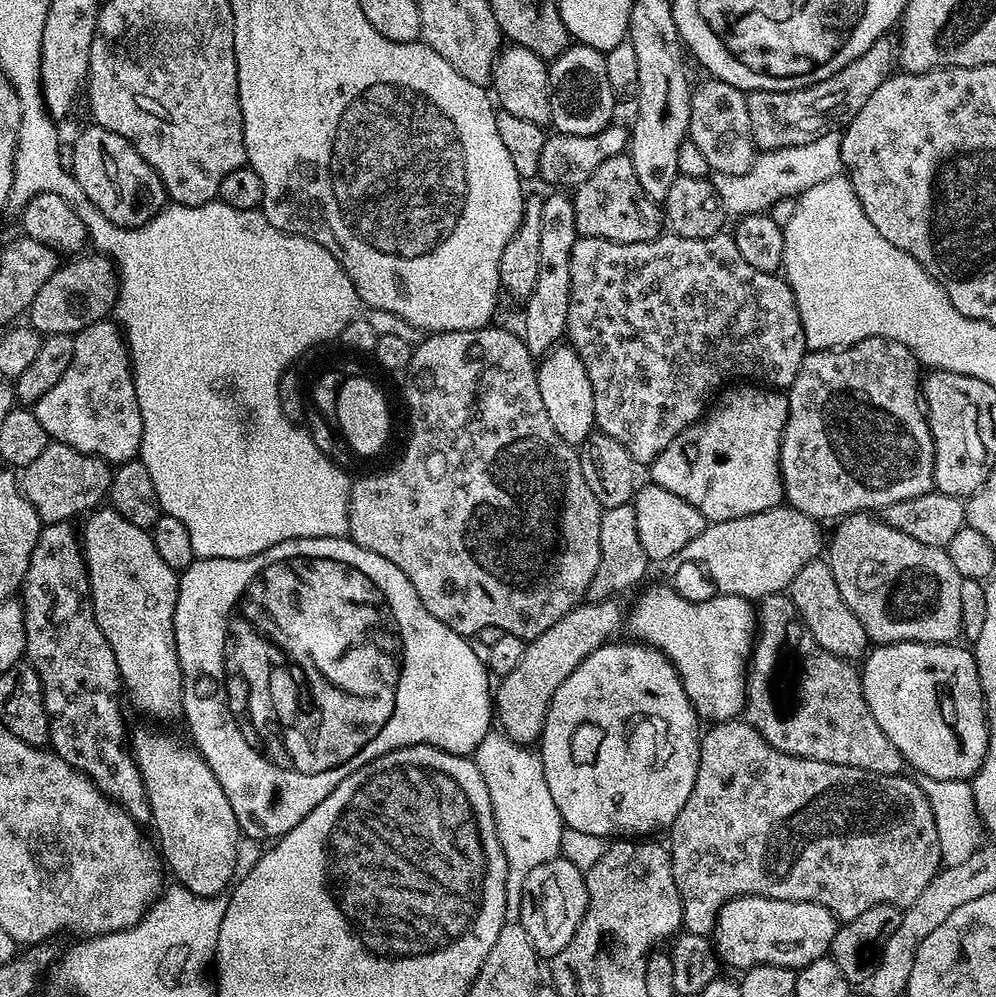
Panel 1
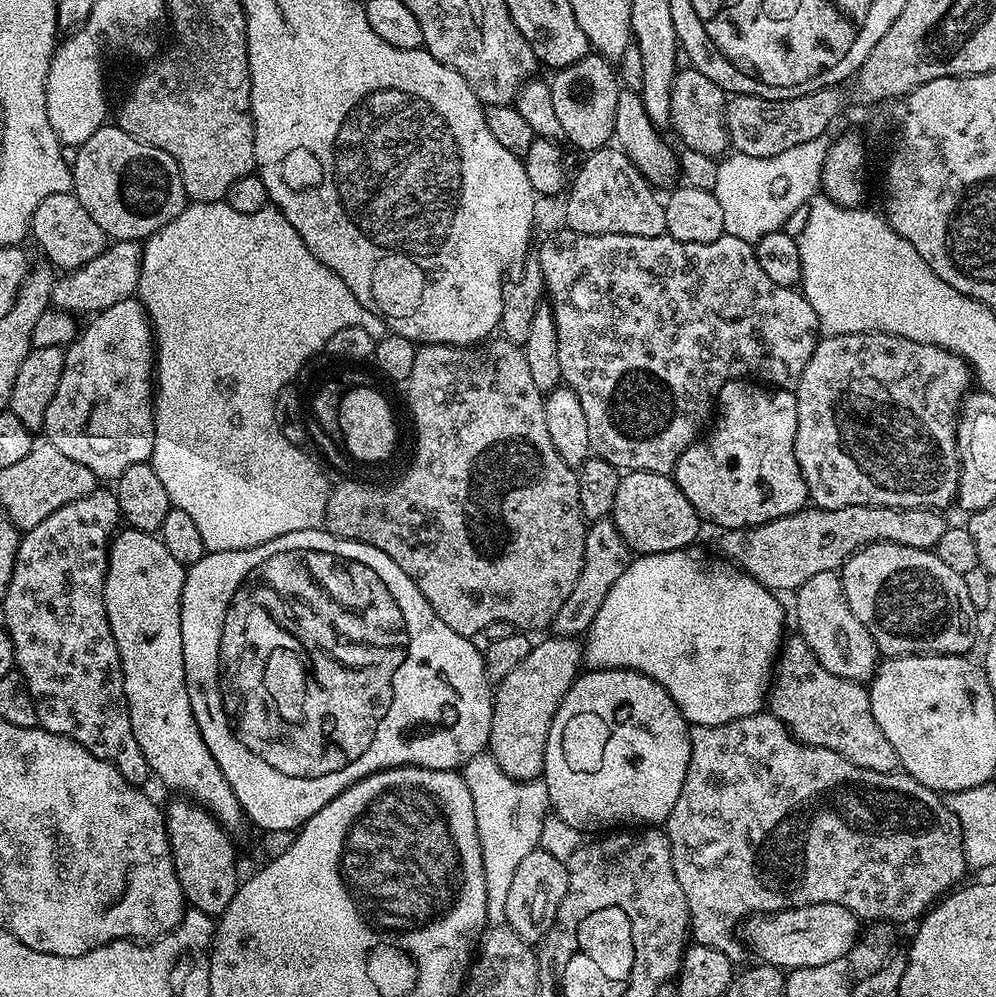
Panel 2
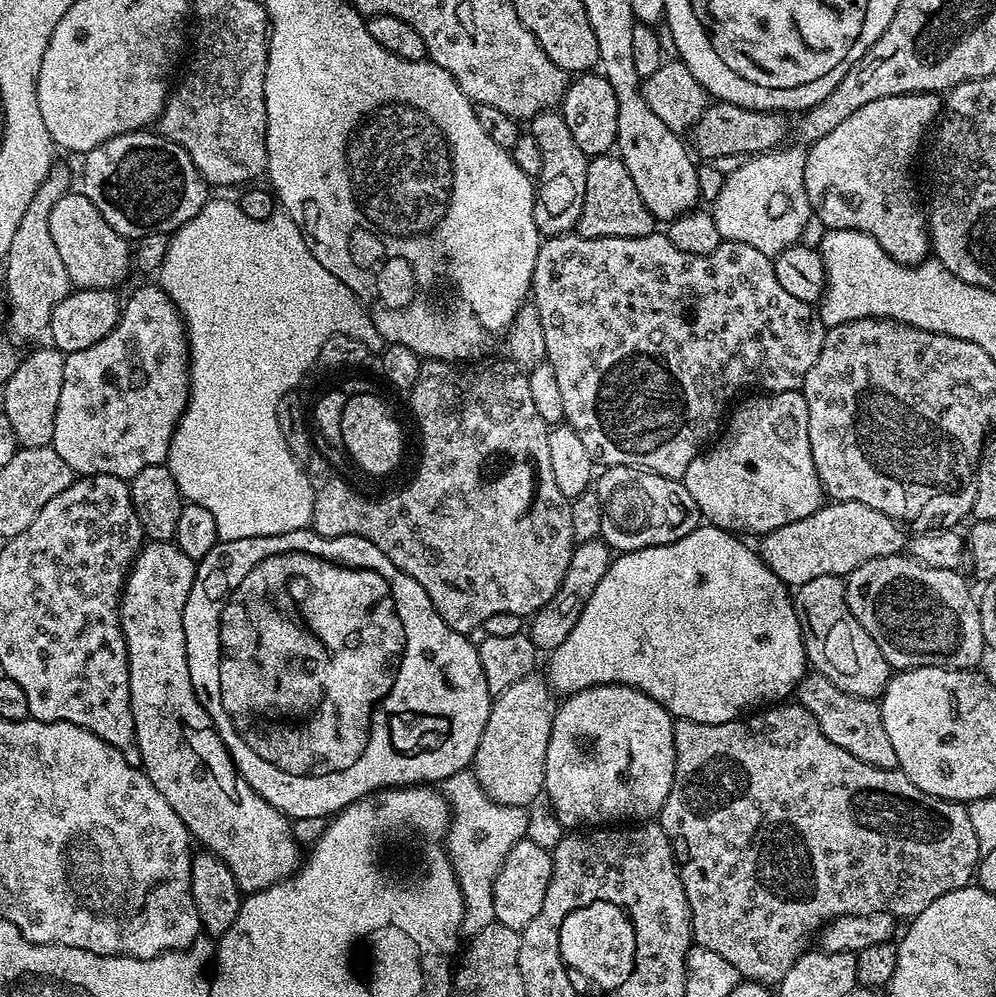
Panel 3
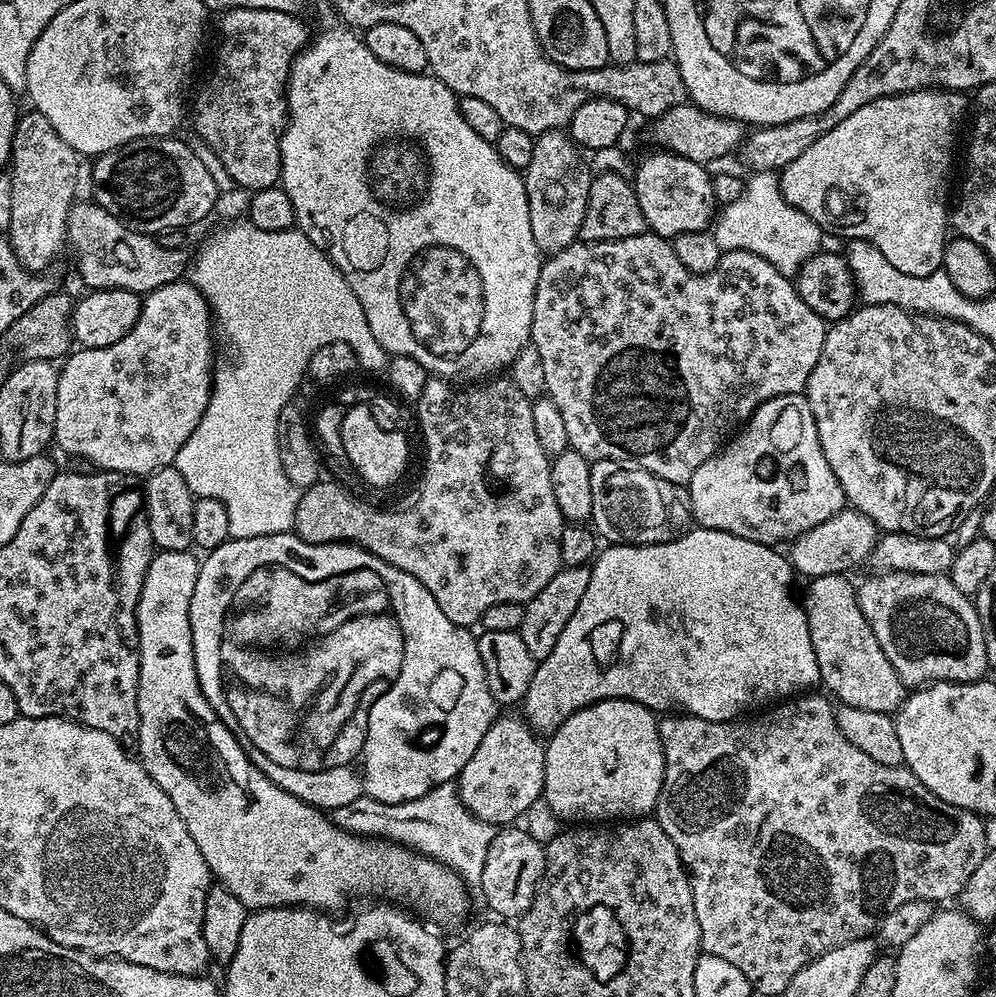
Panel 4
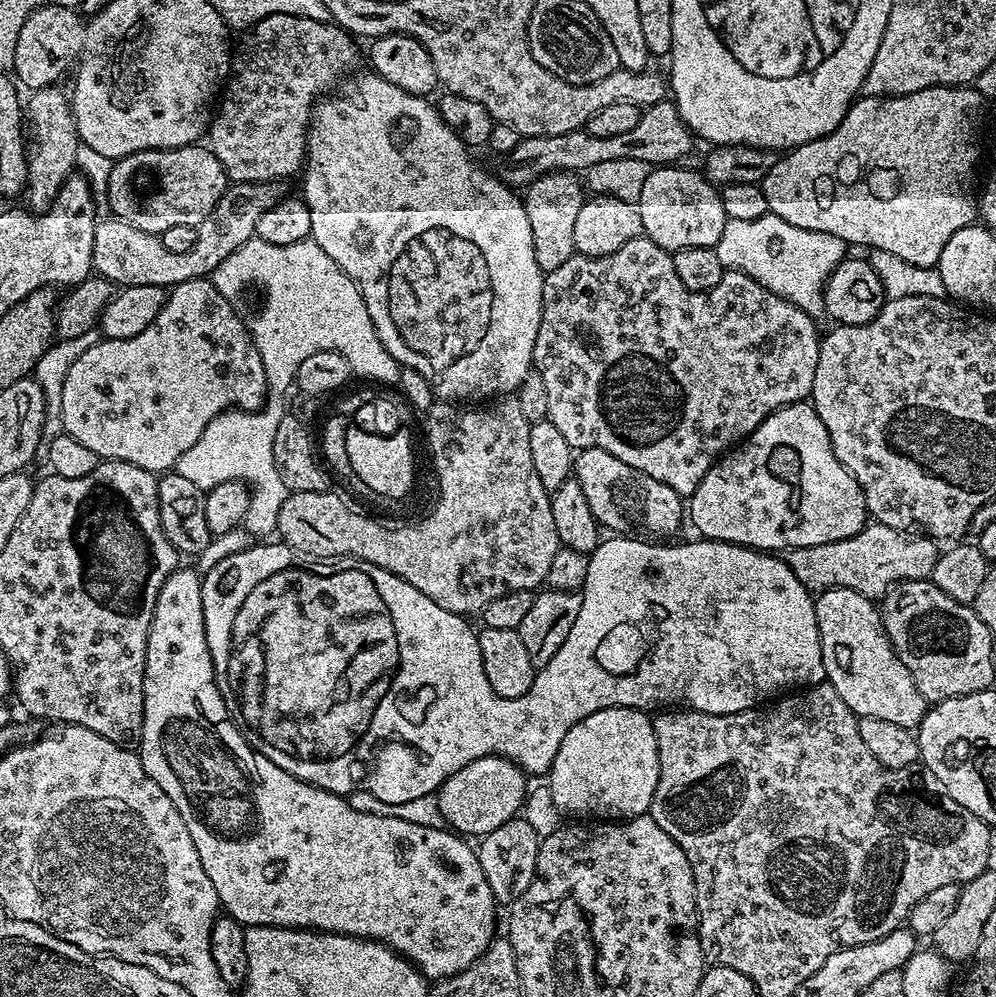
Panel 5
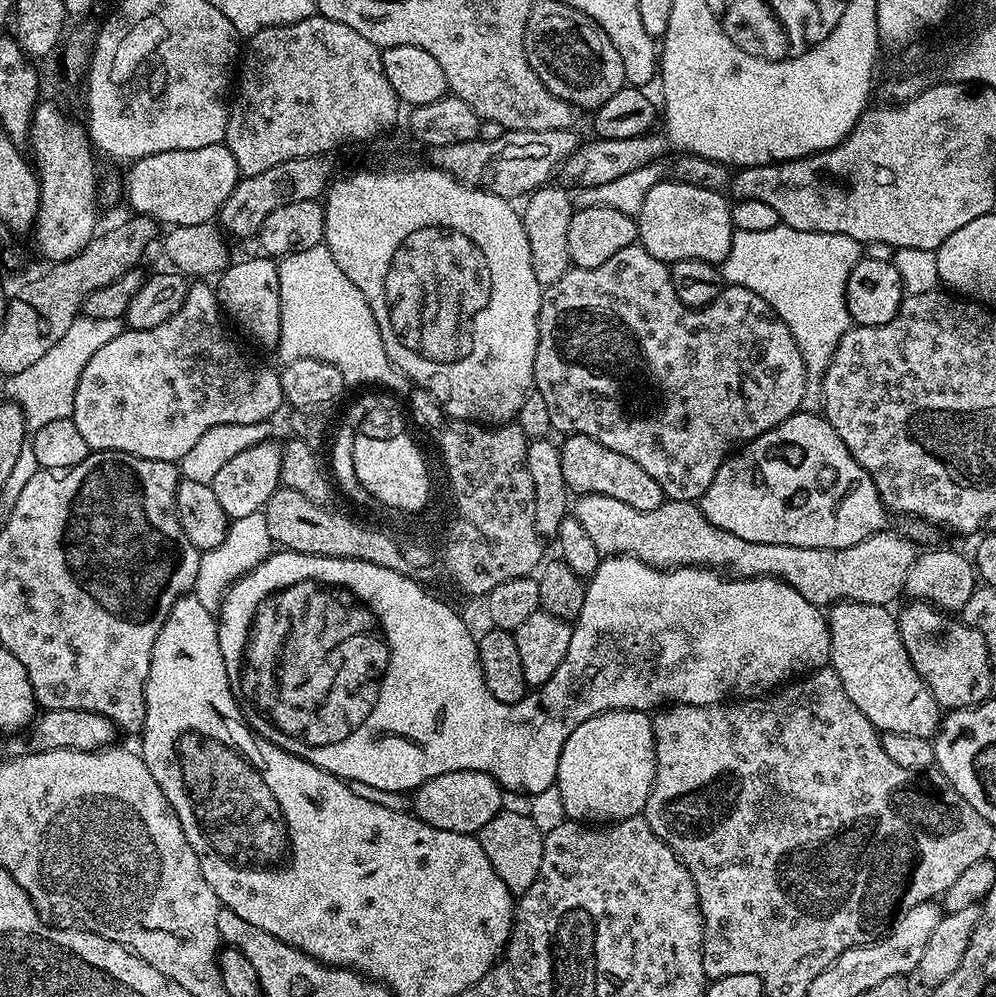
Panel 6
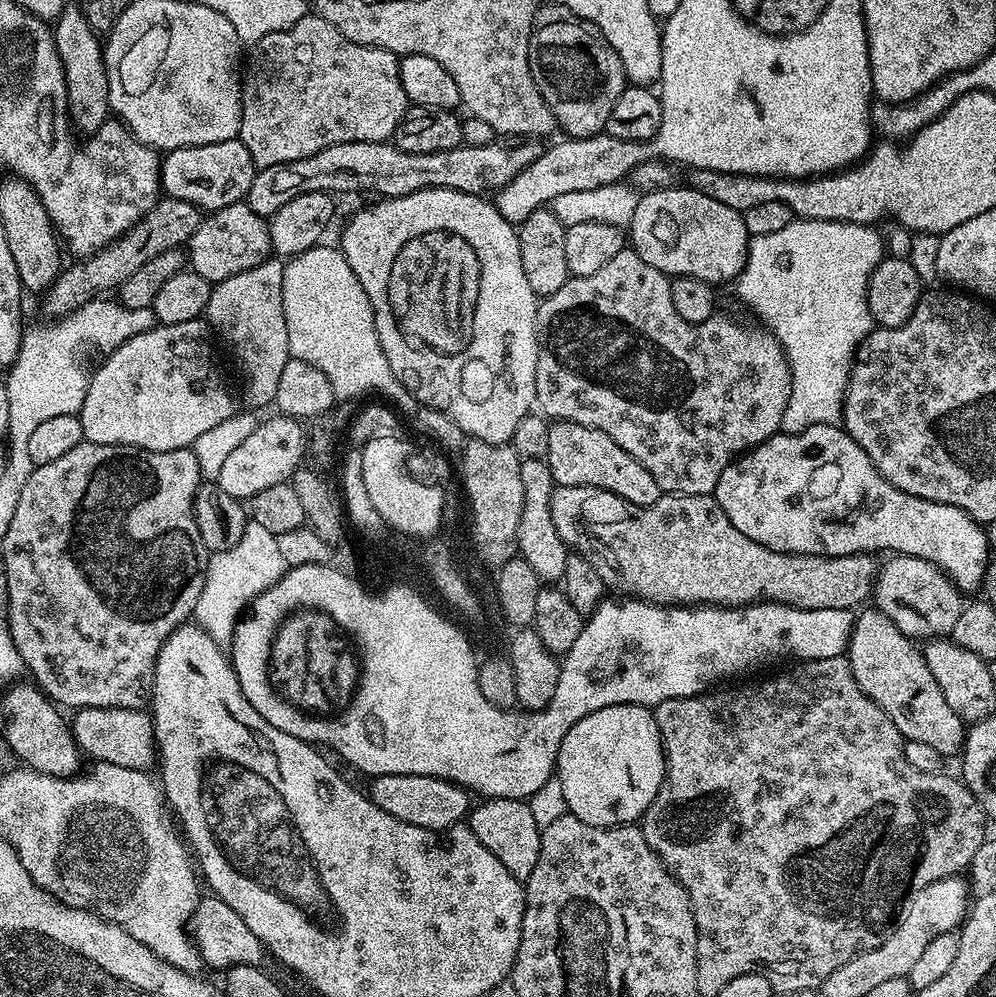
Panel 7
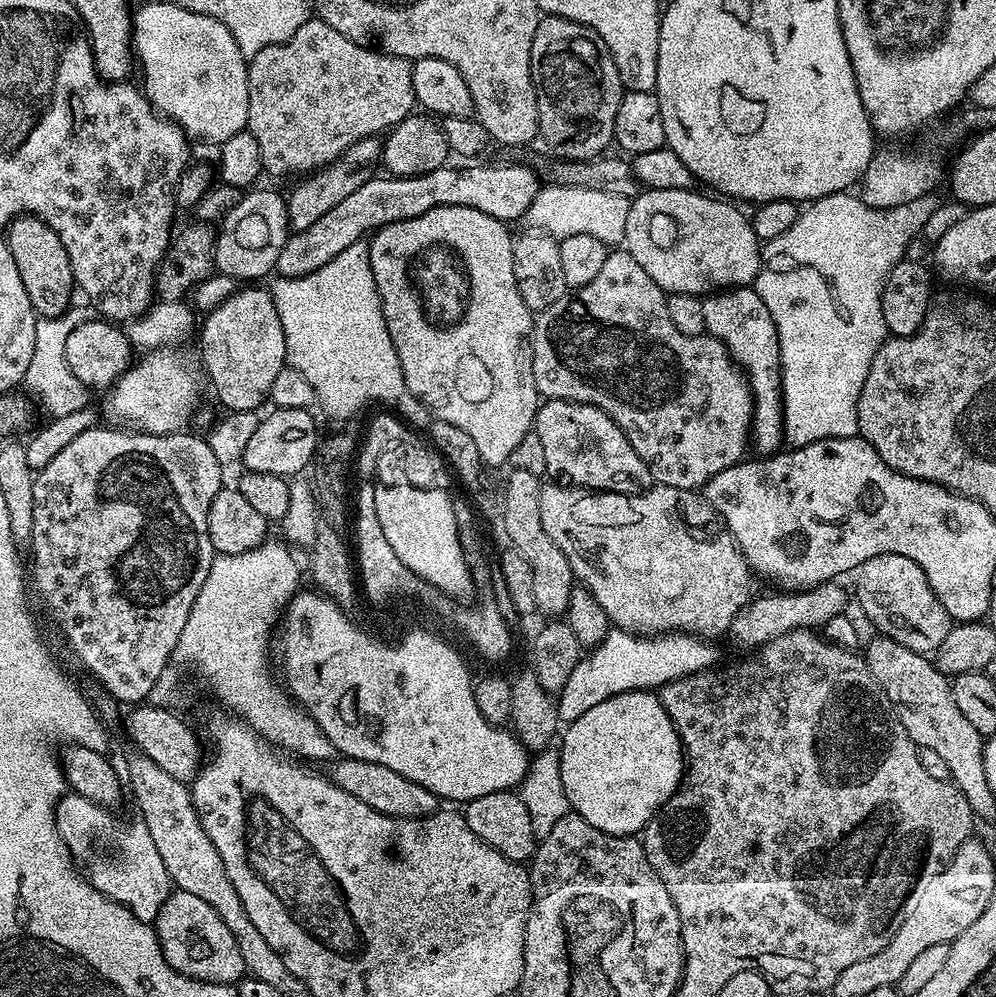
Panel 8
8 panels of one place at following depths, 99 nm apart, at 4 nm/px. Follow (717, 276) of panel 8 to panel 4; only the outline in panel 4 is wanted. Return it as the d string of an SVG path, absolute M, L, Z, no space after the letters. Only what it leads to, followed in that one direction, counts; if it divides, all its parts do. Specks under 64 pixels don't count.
M656 150L653 153L637 166L634 175L636 197L638 206L642 206L645 225L665 238L705 231L718 212L709 169L673 152Z

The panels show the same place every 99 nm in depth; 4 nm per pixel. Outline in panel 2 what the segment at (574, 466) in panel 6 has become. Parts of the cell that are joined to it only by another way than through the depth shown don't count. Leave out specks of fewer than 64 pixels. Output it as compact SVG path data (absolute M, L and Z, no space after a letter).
M625 471L614 494L610 518L629 549L646 556L687 549L702 527L699 514L690 506L690 498L682 494L671 475L662 472Z

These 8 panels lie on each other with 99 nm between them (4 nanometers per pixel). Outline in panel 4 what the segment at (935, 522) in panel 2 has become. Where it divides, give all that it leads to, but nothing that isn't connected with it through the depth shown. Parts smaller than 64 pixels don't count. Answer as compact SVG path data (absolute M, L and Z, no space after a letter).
M845 507L843 512L834 514L834 518L826 518L814 530L806 530L806 534L797 536L791 541L790 559L793 569L800 572L804 578L825 576L826 574L848 574L851 568L867 561L876 548L878 529L873 520L866 514L856 511L855 508Z

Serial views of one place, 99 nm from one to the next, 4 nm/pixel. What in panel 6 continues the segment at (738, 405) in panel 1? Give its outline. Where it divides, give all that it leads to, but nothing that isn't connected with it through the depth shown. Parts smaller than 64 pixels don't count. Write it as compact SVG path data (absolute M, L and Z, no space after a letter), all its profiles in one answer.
M812 410L795 412L794 415L783 420L778 426L771 428L766 434L748 441L739 450L733 451L728 459L722 462L718 474L714 474L714 482L710 482L706 494L700 497L698 503L705 518L714 526L718 526L730 534L738 534L738 538L742 538L746 542L770 542L782 546L806 546L807 548L854 546L858 542L870 538L876 532L887 529L889 527L888 519L890 519L890 513L883 502L880 501L880 495L870 478L870 474L853 458L850 450L846 450L846 442L842 442L842 438L838 438L838 430L834 430L834 426L830 426L830 422L825 420L823 415Z

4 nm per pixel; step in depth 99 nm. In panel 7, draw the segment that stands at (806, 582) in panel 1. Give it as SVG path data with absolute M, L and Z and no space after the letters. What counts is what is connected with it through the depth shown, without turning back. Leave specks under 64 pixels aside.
M863 612L855 617L846 653L854 682L892 719L905 740L927 742L946 758L955 757L961 751L966 724L942 698L942 690L938 690L917 641L902 634L886 614Z

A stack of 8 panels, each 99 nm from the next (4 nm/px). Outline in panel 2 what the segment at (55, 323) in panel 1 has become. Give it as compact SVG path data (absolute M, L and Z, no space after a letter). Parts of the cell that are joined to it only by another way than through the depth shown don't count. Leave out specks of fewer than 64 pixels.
M112 240L104 252L81 268L65 272L52 287L51 307L73 314L95 314L115 306L123 300L131 300L140 286L140 271L144 250L139 240Z

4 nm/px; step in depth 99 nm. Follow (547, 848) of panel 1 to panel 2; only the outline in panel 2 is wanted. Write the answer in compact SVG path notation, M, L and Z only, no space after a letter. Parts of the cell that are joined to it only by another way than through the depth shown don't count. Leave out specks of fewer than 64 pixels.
M485 750L474 758L472 764L472 780L464 780L470 787L470 798L474 798L474 822L478 826L478 838L484 855L484 877L486 878L486 910L488 911L488 924L495 926L505 923L506 894L510 894L510 878L514 878L514 870L518 870L518 862L526 858L534 849L540 846L542 838L542 822L550 815L548 791L543 779L515 780L506 775L502 766L492 757L491 752Z

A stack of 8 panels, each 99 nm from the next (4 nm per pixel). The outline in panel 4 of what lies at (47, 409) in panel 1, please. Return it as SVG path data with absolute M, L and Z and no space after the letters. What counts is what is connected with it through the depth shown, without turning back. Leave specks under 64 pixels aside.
M179 279L147 293L140 305L138 322L126 338L114 342L114 346L80 348L59 365L55 447L93 464L93 469L125 477L147 478L154 470L175 465L178 450L186 446L186 438L202 422L212 397L212 332L214 336L212 310L192 283Z

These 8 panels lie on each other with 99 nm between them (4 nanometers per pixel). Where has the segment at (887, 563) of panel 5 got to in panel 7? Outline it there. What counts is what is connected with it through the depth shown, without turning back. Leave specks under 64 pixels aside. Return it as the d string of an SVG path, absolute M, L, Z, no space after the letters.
M566 486L565 488L553 487L550 498L550 514L554 514L554 526L558 534L569 549L575 550L579 555L584 556L598 570L598 578L602 578L605 589L614 591L616 594L623 594L628 598L646 600L649 604L663 604L665 606L719 606L722 608L739 608L745 604L755 604L757 602L767 602L770 604L789 604L795 608L805 608L806 610L856 610L861 607L860 603L864 599L873 595L876 587L876 574L878 571L878 560L875 555L859 552L849 556L799 556L793 552L775 552L742 534L730 518L722 510L722 506L716 501L715 495L710 496L677 496L675 494L661 494L655 504L650 506L638 506L630 504L620 496L615 496L613 492L607 492L601 488L591 488L590 486Z

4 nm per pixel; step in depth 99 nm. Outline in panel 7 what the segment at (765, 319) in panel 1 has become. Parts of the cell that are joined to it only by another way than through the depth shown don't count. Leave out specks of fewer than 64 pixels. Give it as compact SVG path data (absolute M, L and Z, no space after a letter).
M625 246L594 274L569 276L562 290L554 290L554 294L543 297L536 309L536 404L549 421L578 422L578 426L590 426L610 434L610 438L614 438L614 442L618 442L626 454L634 457L652 475L661 493L710 496L715 493L718 478L722 478L722 470L726 470L728 464L781 431L782 414L786 412L786 402L790 402L790 366L775 334L768 331L767 327L743 328L738 321L723 314L697 324L686 322L686 318L678 318L678 310L674 310L674 301L670 298L671 285L669 277L654 270L654 266L649 266L647 262L642 262L632 247Z

